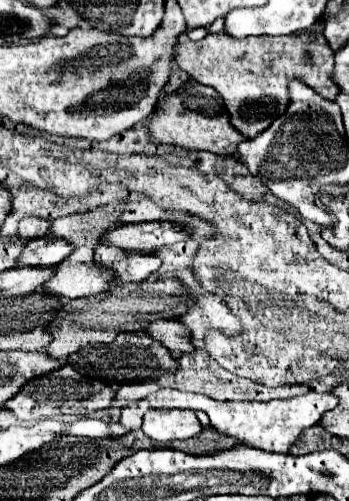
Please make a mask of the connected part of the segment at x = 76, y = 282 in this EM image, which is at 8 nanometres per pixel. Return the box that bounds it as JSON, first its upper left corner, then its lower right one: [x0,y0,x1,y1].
[42,248,112,300]

